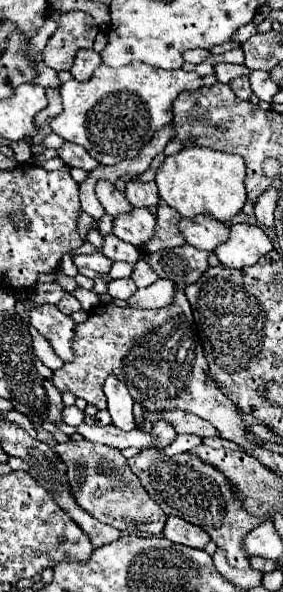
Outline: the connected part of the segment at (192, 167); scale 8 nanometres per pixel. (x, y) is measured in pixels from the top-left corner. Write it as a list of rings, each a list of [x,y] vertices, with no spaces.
[[[188,146],[178,154],[166,156],[156,172],[156,184],[160,198],[178,210],[184,218],[194,218],[198,214],[210,214],[220,222],[228,222],[236,216],[246,202],[244,186],[244,160],[236,154],[224,154],[204,146]]]

